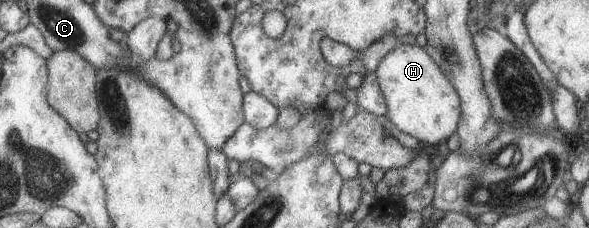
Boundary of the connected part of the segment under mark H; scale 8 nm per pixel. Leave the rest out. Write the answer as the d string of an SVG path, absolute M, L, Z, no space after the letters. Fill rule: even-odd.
M398 43L379 62L375 69L387 110L385 116L401 131L417 139L420 146L436 145L454 133L460 117L460 100L452 84L426 53L425 48Z

